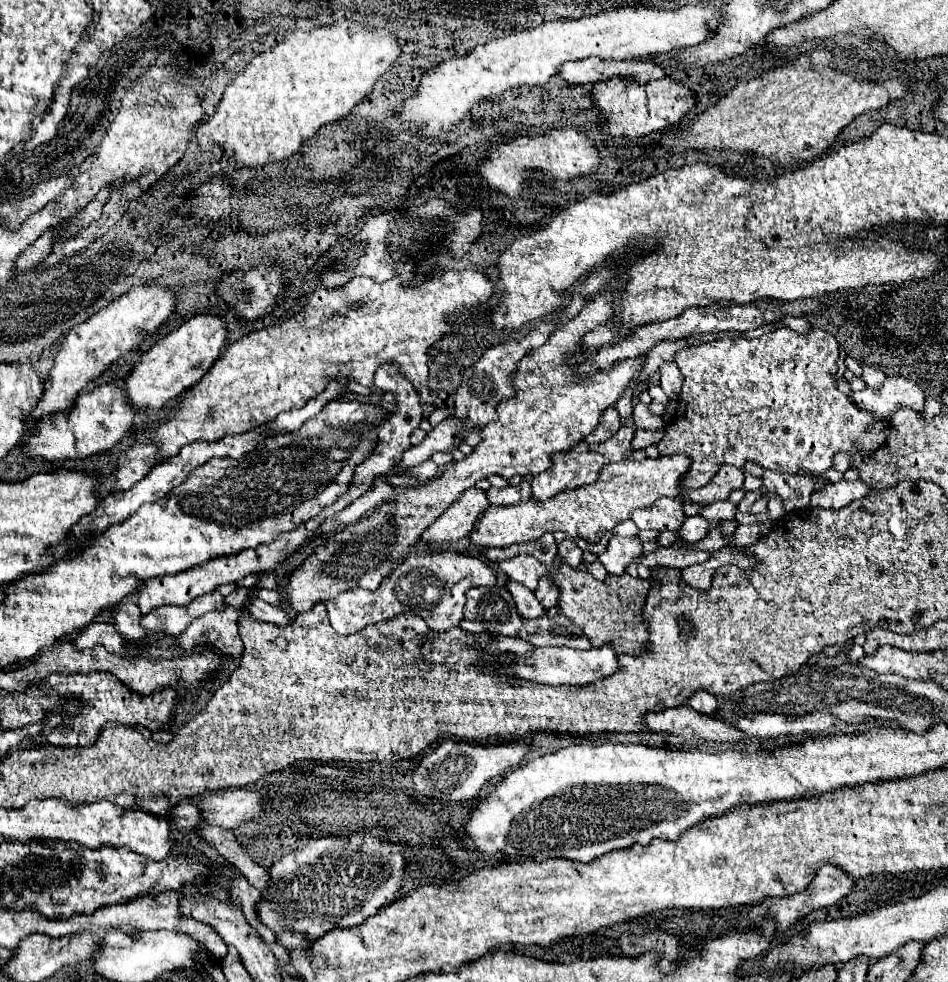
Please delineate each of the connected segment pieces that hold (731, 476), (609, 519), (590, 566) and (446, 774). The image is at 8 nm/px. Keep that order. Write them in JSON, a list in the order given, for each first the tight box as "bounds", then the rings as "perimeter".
[{"bounds":[684,465,744,503],"perimeter":[[[724,465],[714,479],[698,491],[688,491],[684,493],[684,501],[696,501],[696,503],[712,503],[712,501],[720,501],[720,499],[728,499],[728,493],[732,489],[740,489],[744,483],[744,473],[742,469],[734,469],[730,465]]]},{"bounds":[468,455,690,549],"perimeter":[[[670,455],[670,457],[658,457],[658,459],[650,459],[646,457],[644,461],[636,461],[636,459],[626,459],[620,463],[610,463],[606,465],[606,469],[602,469],[598,481],[594,485],[584,485],[582,489],[564,489],[562,493],[554,495],[550,501],[534,501],[528,499],[520,505],[490,505],[486,509],[486,513],[478,519],[476,527],[470,531],[468,539],[482,547],[482,549],[492,549],[492,547],[510,547],[514,543],[526,543],[526,541],[536,541],[540,539],[546,531],[554,533],[554,531],[564,531],[566,535],[570,535],[572,539],[582,537],[588,543],[598,543],[598,539],[602,537],[602,533],[614,529],[620,521],[628,519],[630,513],[638,507],[648,507],[652,505],[658,497],[676,497],[682,495],[678,491],[678,481],[680,477],[688,471],[690,459],[684,455]]]},{"bounds":[584,559,608,579],"perimeter":[[[594,559],[594,561],[584,561],[584,565],[586,565],[586,569],[588,569],[588,573],[590,575],[594,575],[596,579],[606,579],[606,575],[608,575],[608,571],[604,569],[604,565],[598,561],[598,559]]]},{"bounds":[414,739,528,801],"perimeter":[[[444,739],[436,749],[432,749],[416,767],[414,783],[418,793],[430,795],[436,799],[450,799],[450,801],[470,801],[478,797],[482,785],[496,775],[502,775],[522,761],[526,755],[528,745],[512,741],[500,745],[482,745],[482,743],[468,743],[456,739]]]}]

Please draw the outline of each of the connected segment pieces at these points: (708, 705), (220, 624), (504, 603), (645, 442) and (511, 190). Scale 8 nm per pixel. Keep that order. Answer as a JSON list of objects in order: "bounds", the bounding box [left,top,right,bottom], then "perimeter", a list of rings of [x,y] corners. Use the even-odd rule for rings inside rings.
[{"bounds":[688,691,718,715],"perimeter":[[[706,691],[694,693],[694,697],[688,701],[688,705],[700,713],[706,713],[706,715],[710,715],[710,713],[714,713],[714,709],[718,709],[716,697],[712,693],[706,693]]]},{"bounds":[176,611,242,657],"perimeter":[[[212,611],[190,623],[190,627],[178,635],[176,643],[186,653],[200,645],[216,647],[222,655],[238,657],[242,651],[242,639],[238,635],[238,611]]]},{"bounds":[464,575,524,637],"perimeter":[[[498,575],[496,585],[492,587],[474,587],[466,593],[464,617],[482,625],[490,635],[508,635],[518,637],[518,631],[524,623],[516,605],[508,599],[512,595],[506,589],[508,577]]]},{"bounds":[632,429,664,449],"perimeter":[[[636,429],[632,439],[632,449],[646,449],[648,445],[656,445],[664,435],[664,429],[648,431],[648,429]]]},{"bounds":[480,129,600,199],"perimeter":[[[552,129],[546,131],[546,135],[498,141],[490,149],[488,159],[480,165],[480,175],[486,179],[488,187],[500,189],[510,199],[516,199],[524,185],[524,169],[542,169],[558,179],[574,179],[582,173],[594,173],[598,169],[598,161],[600,159],[594,149],[594,141],[582,135],[578,129]]]}]

